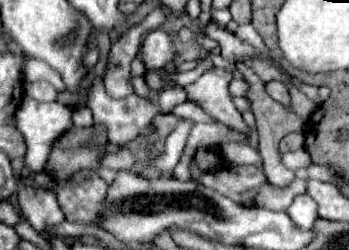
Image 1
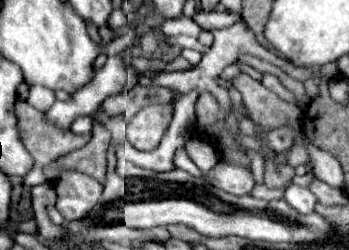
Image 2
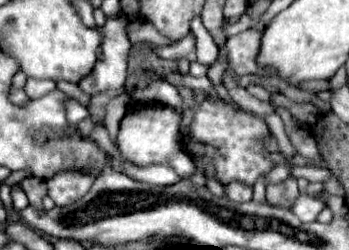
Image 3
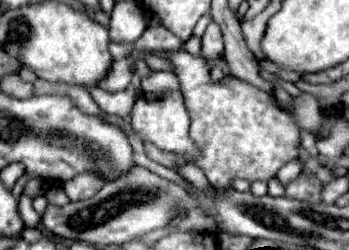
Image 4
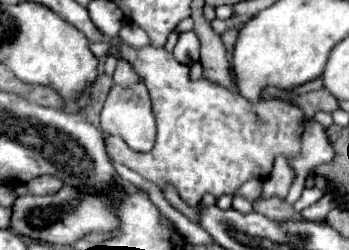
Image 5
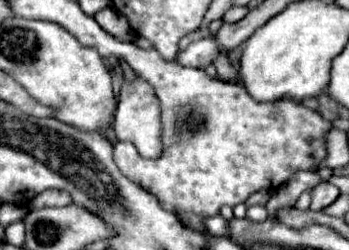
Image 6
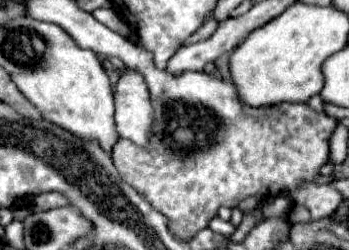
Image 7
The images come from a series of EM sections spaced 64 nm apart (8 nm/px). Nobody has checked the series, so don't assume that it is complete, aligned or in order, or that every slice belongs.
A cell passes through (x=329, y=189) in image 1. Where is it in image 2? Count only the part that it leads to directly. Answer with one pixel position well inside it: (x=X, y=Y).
(x=332, y=197)

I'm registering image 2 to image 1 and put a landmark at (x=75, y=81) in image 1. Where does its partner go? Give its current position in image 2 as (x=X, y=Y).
(x=75, y=91)

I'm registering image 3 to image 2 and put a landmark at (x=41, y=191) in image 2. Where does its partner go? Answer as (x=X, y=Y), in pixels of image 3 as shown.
(x=36, y=181)

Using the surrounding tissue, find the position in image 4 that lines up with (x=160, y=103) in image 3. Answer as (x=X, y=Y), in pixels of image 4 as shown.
(x=173, y=94)

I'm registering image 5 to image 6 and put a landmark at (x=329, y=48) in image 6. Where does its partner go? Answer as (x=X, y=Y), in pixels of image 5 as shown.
(x=321, y=43)

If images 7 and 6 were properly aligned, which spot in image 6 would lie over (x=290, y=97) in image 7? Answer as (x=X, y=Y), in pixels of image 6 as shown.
(x=292, y=98)

